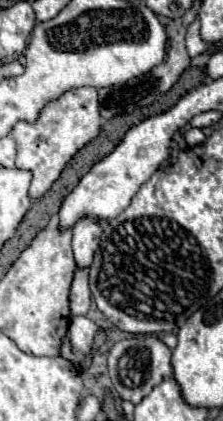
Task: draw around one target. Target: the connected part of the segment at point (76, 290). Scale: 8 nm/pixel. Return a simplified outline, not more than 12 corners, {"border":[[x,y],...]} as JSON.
{"border":[[89,268],[77,270],[71,286],[71,314],[91,306]]}

